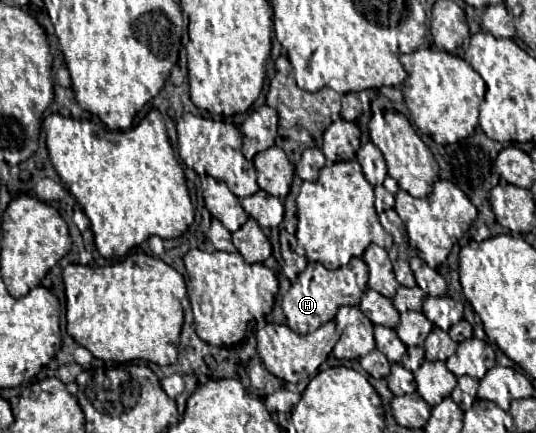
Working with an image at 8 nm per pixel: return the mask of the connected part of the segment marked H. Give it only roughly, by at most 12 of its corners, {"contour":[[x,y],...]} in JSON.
{"contour":[[309,261],[283,295],[295,333],[311,333],[343,305],[359,305],[367,265],[335,271]]}

